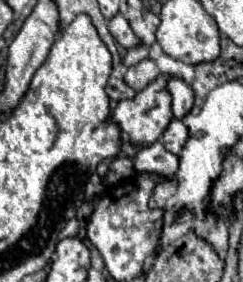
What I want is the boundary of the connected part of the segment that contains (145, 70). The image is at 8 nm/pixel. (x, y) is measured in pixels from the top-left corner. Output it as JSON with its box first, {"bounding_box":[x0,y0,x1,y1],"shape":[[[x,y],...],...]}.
{"bounding_box":[124,58,160,92],"shape":[[[146,58],[140,64],[128,68],[128,72],[124,74],[124,82],[138,92],[144,86],[148,86],[152,80],[156,80],[158,76],[160,76],[160,70],[158,70],[156,62],[150,60],[150,58]]]}

